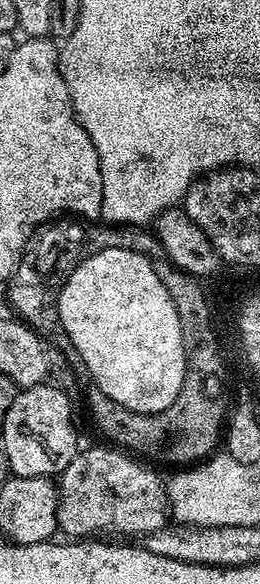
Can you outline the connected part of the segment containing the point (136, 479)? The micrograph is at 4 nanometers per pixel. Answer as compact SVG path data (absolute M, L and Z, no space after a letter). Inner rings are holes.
M102 446L106 448L86 448L83 447L77 456L72 458L72 462L68 462L68 466L61 472L60 479L57 481L58 486L58 527L64 533L67 532L67 537L70 538L98 538L103 532L103 537L106 538L137 538L146 536L150 532L155 532L161 528L167 527L168 524L168 484L165 479L161 480L156 473L145 463L139 462L133 455L127 454L122 450L115 450L110 446Z

